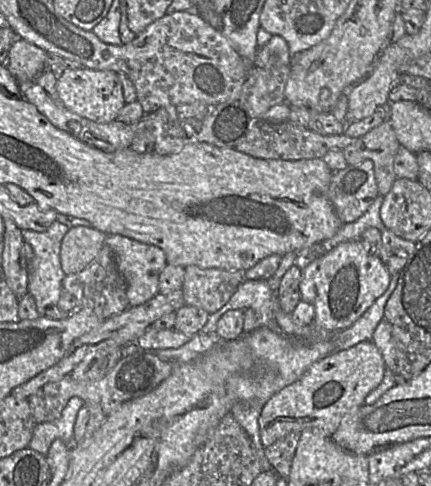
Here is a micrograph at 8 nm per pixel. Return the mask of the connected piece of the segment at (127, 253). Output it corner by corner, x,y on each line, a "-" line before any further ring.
107,234
105,245
111,248
117,268
126,281
130,306
143,304
159,293
159,276
168,264
161,248
116,234

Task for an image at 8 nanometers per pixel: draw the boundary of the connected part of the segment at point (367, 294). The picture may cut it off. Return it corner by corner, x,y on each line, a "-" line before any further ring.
361,240
340,243
302,270
302,301
313,305
313,324
323,333
353,325
389,287
391,274
377,254
370,254

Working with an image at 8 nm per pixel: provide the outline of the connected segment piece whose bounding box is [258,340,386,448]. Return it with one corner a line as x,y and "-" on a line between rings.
371,340
314,362
297,381
262,406
258,424
263,446
266,448
289,433
302,433
306,429
318,429
331,436
344,416
365,404
367,395
381,384
385,371
384,359

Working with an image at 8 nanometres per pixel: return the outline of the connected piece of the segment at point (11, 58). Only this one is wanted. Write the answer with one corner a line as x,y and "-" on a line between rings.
16,36
5,65
19,84
29,82
48,69
46,53
48,52

